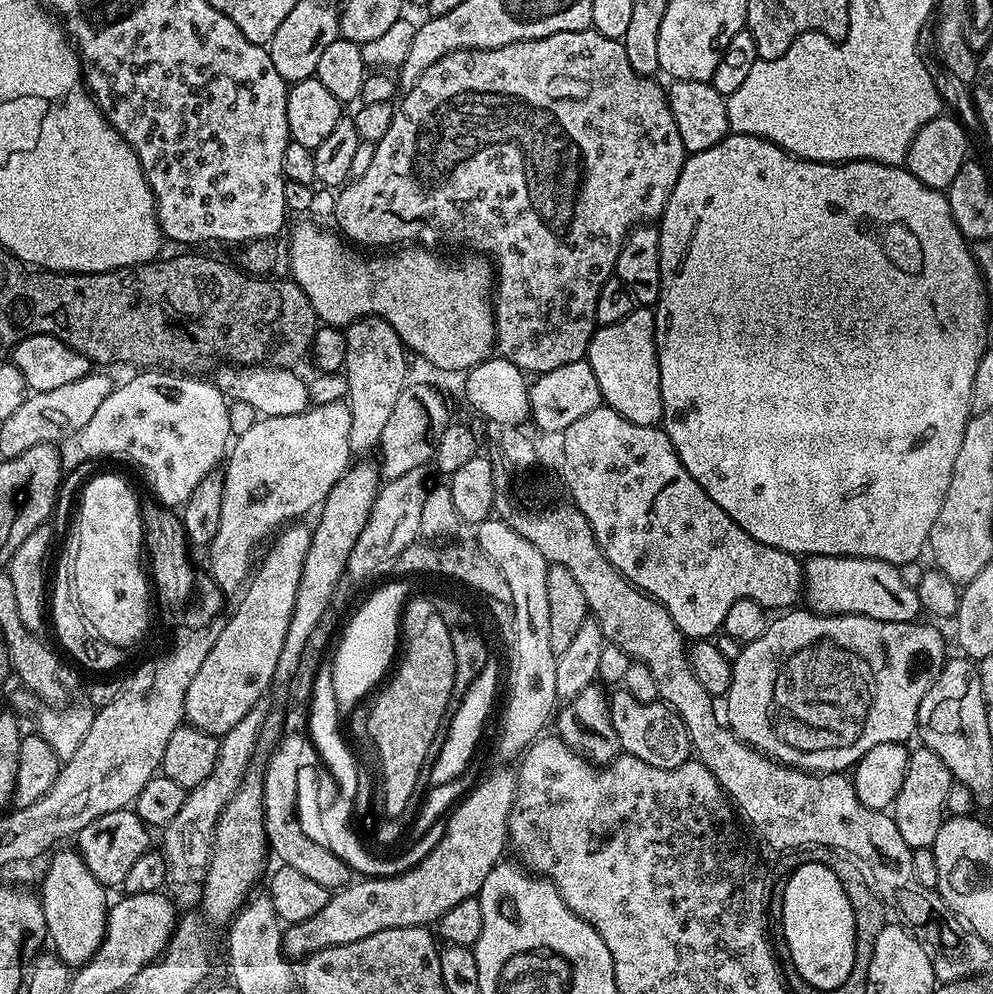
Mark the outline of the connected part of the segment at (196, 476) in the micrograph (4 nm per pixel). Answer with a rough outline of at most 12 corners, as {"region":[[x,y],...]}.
{"region":[[140,370],[78,443],[176,510],[233,439],[211,379]]}

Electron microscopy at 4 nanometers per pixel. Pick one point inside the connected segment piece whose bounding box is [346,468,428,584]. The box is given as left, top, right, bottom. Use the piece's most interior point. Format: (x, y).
(395, 518)

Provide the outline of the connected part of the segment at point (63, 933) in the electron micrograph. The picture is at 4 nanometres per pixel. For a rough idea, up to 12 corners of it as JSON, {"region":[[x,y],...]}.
{"region":[[79,851],[51,853],[38,888],[70,966],[103,942],[110,899]]}

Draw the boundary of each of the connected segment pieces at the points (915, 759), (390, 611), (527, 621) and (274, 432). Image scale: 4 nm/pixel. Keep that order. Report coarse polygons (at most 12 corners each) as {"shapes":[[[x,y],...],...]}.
{"shapes":[[[934,750],[909,751],[890,809],[906,846],[931,848],[953,782]],[[407,586],[374,589],[330,660],[348,714],[398,656]],[[507,519],[475,543],[510,582],[508,701],[496,752],[512,762],[558,708],[549,563]],[[347,403],[257,418],[222,472],[213,582],[348,471]]]}

